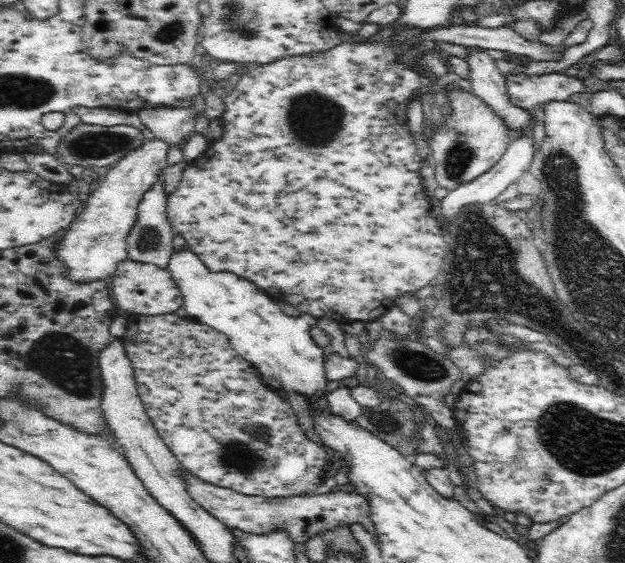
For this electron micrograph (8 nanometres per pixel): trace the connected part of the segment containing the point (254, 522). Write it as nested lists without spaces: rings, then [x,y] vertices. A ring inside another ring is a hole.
[[[186,474],[189,494],[207,512],[216,516],[223,524],[237,528],[247,535],[264,535],[272,532],[285,533],[289,540],[304,547],[307,540],[323,533],[345,527],[350,530],[351,524],[363,526],[378,541],[376,528],[370,517],[370,500],[355,485],[345,487],[331,485],[320,490],[307,493],[289,494],[289,496],[259,496],[241,494],[229,488],[215,486]]]

